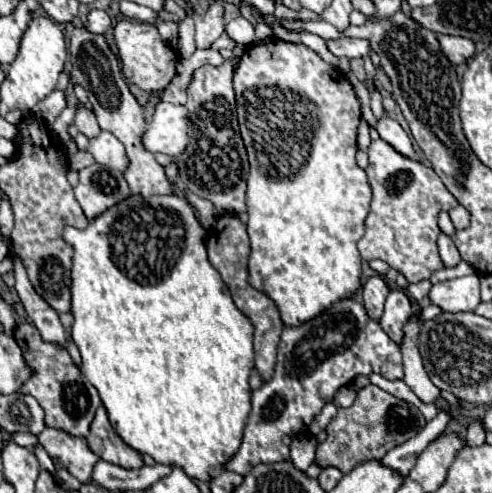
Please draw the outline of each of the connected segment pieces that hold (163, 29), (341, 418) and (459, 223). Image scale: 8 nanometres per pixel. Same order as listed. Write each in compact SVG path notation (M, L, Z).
M159 20L155 26L159 28L159 34L163 36L163 40L167 40L167 44L171 44L171 46L177 44L177 24L175 22Z
M369 384L357 392L353 406L339 408L337 416L327 426L327 438L317 446L315 462L325 466L335 466L343 474L351 472L357 464L383 458L393 446L413 438L425 428L425 418L421 410L405 400L399 400L385 390Z
M463 206L453 208L453 210L449 212L449 216L451 216L451 222L455 224L457 230L465 230L465 228L471 224L471 222L469 222L469 212L467 212Z

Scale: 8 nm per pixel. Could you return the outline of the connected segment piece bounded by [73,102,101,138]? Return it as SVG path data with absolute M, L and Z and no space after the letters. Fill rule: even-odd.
M79 102L79 104L75 104L75 126L79 128L79 132L83 132L87 138L91 138L91 136L97 136L99 132L101 132L101 128L99 128L99 124L97 124L97 120L95 120L95 114L93 114L93 110L89 110L83 102Z

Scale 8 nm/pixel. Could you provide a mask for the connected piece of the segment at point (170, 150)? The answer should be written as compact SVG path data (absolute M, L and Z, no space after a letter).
M159 102L153 114L153 120L147 122L147 130L141 136L141 144L145 150L157 154L169 154L169 156L179 156L183 148L187 146L187 108L185 106L175 106L175 104L163 104Z

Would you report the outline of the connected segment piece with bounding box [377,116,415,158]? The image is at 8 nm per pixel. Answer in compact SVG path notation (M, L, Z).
M383 116L383 118L379 120L377 132L379 132L379 136L381 136L387 144L391 144L397 152L403 152L405 156L415 158L415 150L413 150L413 142L411 142L409 134L401 128L401 124L399 124L395 118Z

